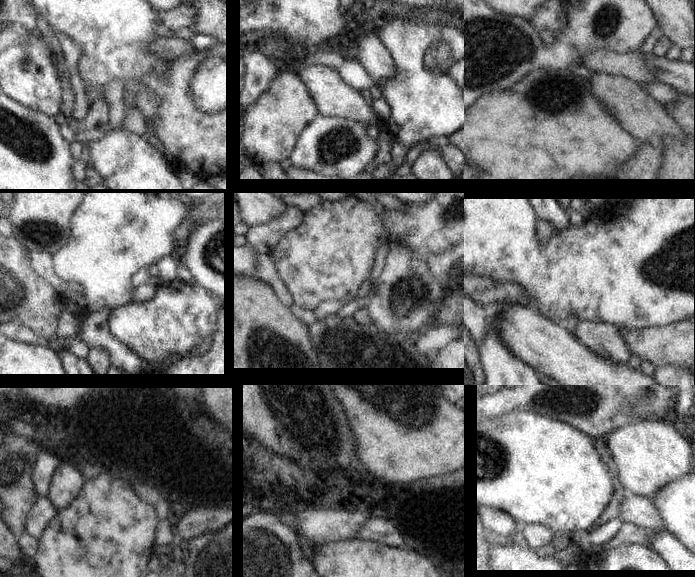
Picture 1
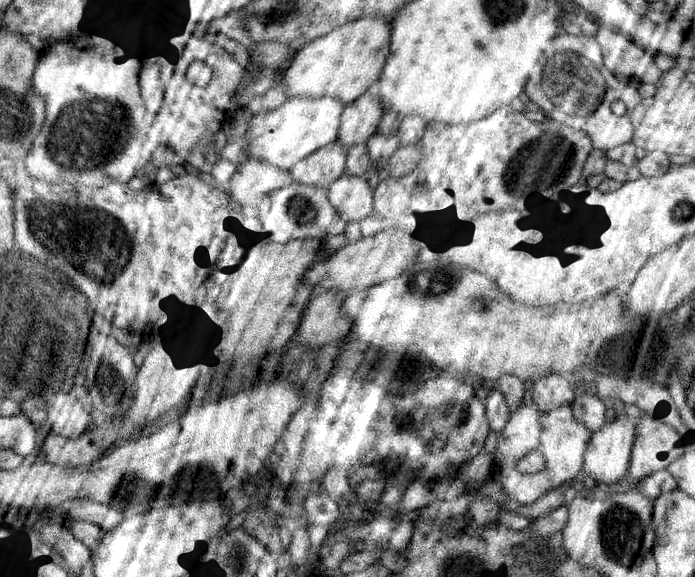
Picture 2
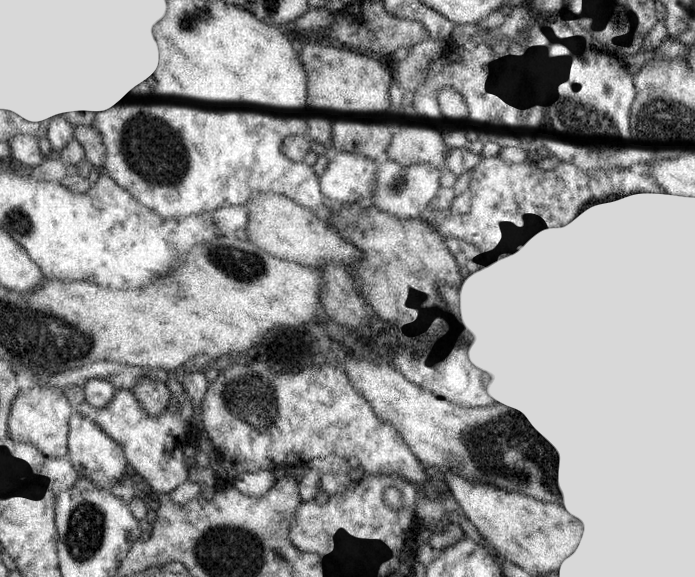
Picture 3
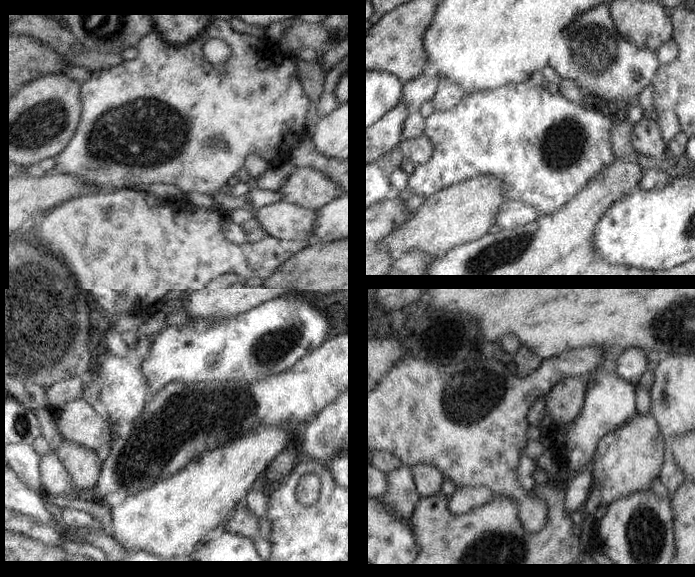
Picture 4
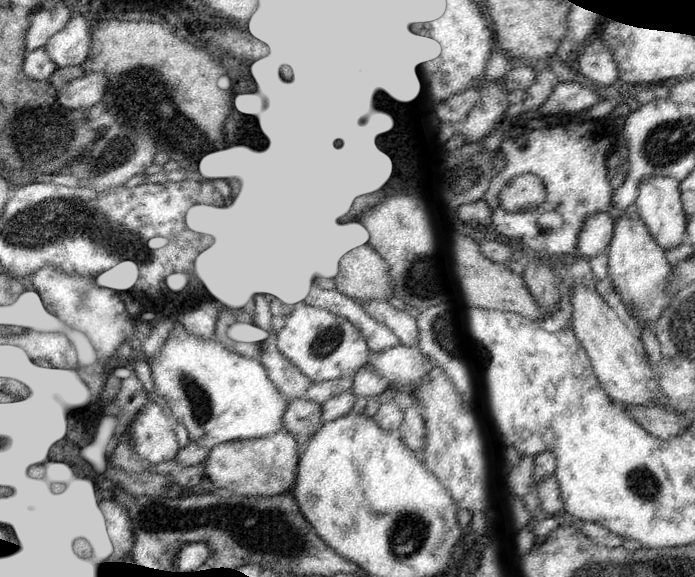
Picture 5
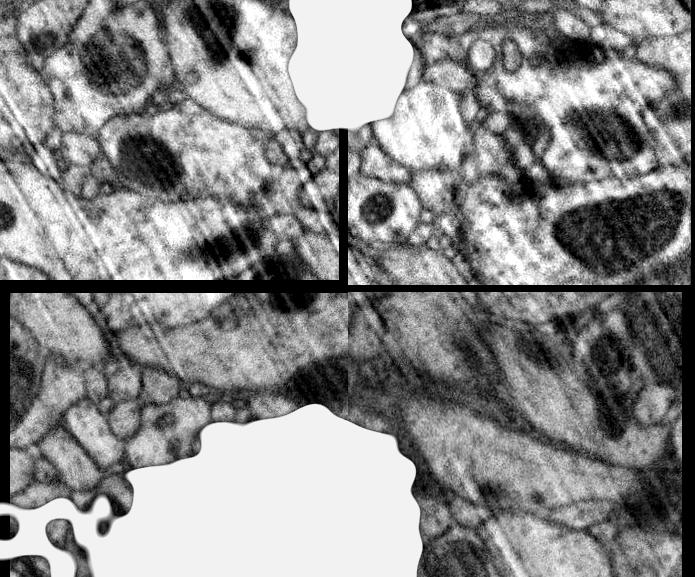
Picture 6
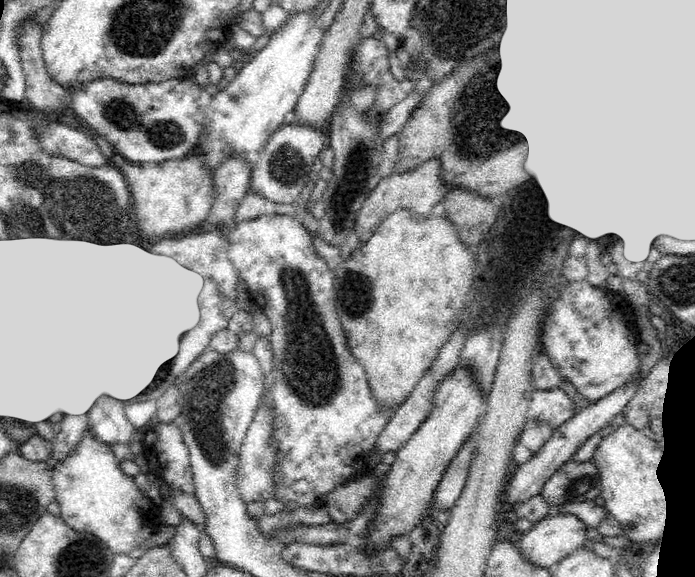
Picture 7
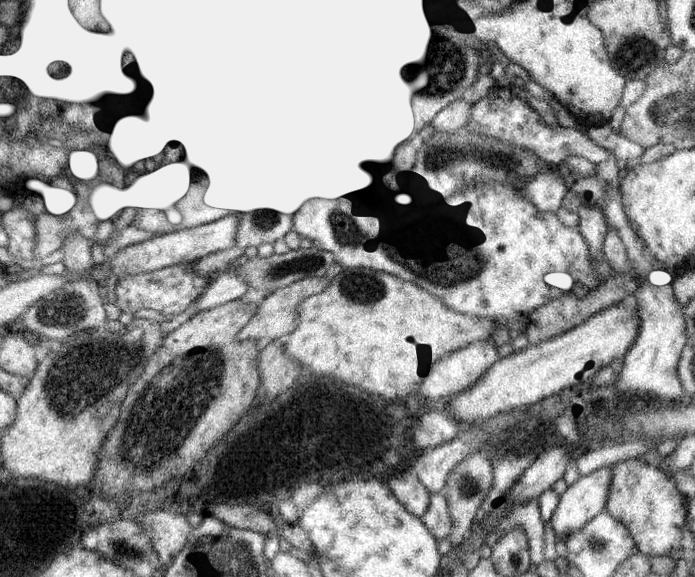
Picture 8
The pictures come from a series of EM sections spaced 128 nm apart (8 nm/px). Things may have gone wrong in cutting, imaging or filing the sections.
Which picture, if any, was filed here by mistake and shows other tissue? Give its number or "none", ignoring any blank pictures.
none

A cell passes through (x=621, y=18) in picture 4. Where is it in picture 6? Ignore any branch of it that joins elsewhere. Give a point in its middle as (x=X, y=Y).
(x=46, y=26)

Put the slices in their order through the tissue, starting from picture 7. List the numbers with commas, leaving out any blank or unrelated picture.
7, 8, 1, 5, 6, 2, 3, 4

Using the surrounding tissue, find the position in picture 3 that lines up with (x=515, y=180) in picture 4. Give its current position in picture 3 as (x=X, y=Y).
(x=205, y=186)

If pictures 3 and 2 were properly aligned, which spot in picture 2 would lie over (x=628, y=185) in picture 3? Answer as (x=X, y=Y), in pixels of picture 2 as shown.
(x=63, y=198)

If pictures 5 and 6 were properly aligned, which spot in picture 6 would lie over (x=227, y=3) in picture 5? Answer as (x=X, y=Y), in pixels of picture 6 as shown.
(x=571, y=509)

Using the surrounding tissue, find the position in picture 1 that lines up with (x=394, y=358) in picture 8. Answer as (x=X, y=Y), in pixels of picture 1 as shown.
(x=532, y=163)

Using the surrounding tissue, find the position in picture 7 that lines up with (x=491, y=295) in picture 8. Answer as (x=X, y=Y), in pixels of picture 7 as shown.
(x=344, y=436)

